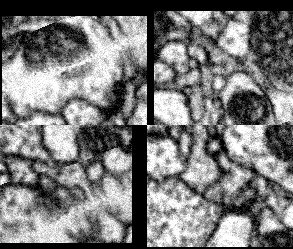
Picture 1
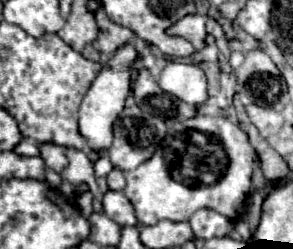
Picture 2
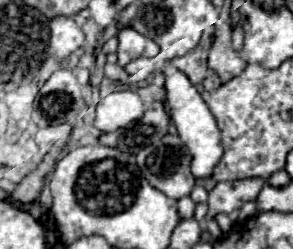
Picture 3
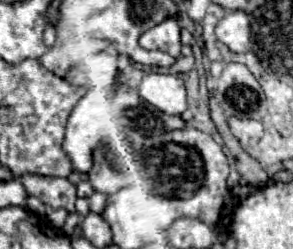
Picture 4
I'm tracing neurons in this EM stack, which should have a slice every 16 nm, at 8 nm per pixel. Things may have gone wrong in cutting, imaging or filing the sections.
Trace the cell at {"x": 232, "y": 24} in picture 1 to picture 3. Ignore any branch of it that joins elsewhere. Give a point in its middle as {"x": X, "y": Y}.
{"x": 65, "y": 37}

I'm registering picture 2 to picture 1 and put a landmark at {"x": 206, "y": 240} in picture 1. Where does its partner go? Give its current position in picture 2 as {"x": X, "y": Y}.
{"x": 81, "y": 98}

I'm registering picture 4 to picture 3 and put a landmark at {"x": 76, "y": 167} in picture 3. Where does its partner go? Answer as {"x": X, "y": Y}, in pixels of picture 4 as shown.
{"x": 204, "y": 150}

